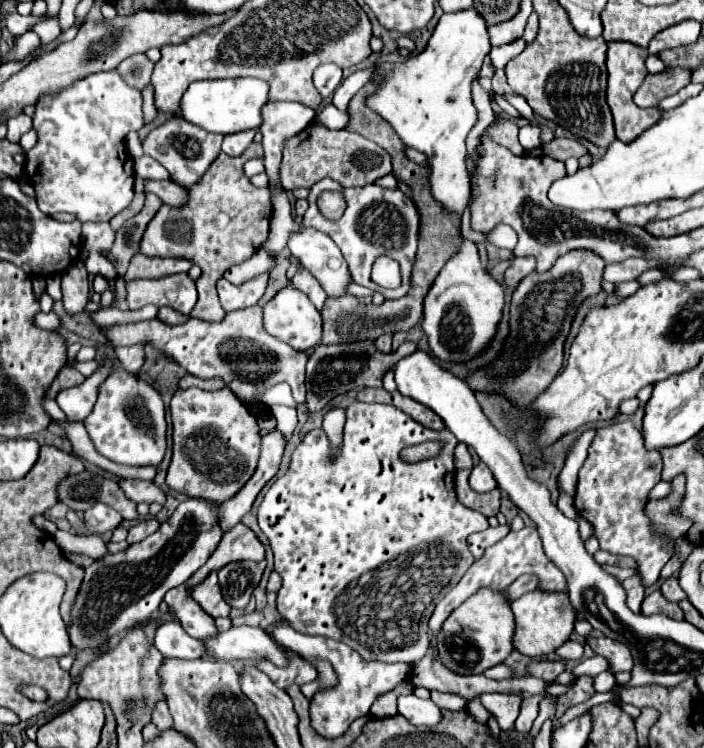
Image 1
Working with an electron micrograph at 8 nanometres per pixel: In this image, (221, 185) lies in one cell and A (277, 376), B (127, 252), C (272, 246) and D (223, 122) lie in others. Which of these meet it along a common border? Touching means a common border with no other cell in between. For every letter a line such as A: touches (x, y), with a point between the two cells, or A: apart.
A: touches (209, 320)
B: touches (147, 227)
C: touches (270, 219)
D: apart

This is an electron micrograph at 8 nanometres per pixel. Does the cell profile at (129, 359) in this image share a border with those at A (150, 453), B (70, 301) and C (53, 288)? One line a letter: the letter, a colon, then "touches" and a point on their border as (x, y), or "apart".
A: touches (128, 370)
B: apart
C: apart

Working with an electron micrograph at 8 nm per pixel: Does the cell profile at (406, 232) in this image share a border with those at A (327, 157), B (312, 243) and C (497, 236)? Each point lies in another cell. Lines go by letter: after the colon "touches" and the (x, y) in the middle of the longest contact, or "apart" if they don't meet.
A: touches (328, 177)
B: touches (335, 244)
C: apart

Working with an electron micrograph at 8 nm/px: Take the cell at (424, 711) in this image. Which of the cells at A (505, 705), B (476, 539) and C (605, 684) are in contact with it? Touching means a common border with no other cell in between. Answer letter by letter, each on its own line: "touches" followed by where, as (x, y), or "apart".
A: apart
B: apart
C: apart

